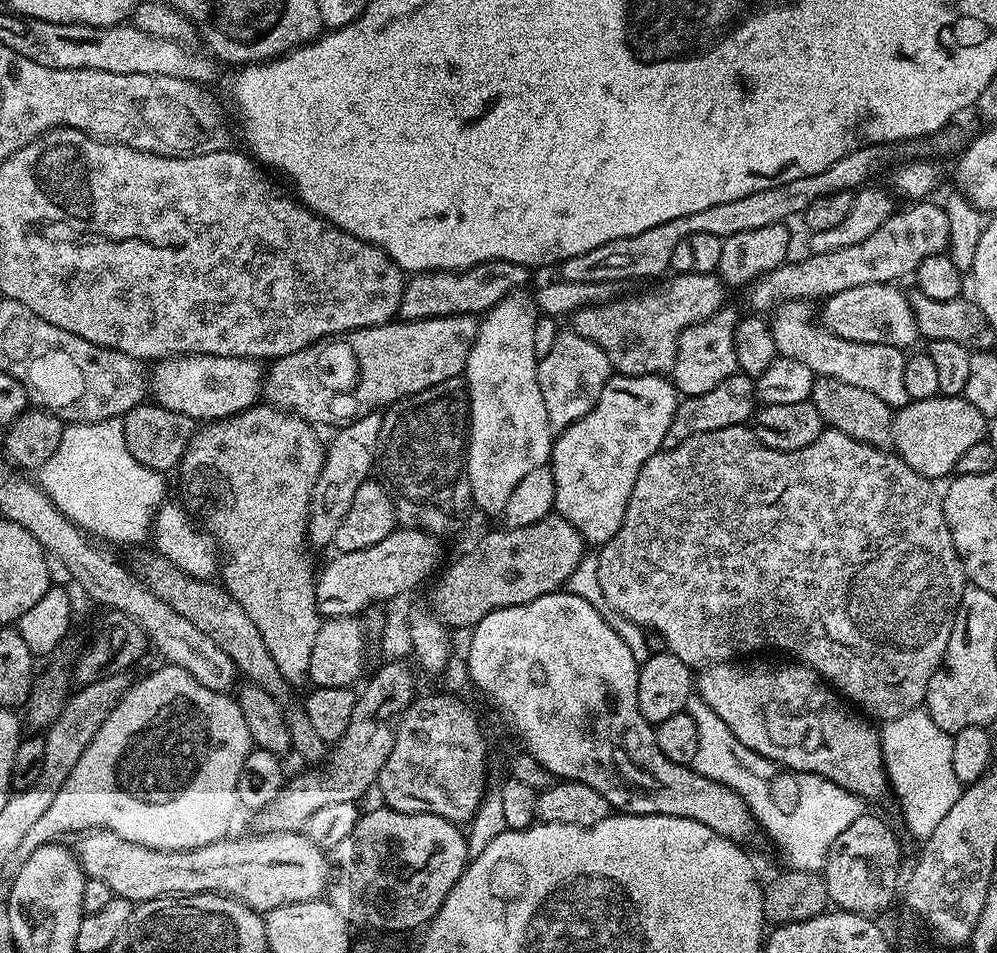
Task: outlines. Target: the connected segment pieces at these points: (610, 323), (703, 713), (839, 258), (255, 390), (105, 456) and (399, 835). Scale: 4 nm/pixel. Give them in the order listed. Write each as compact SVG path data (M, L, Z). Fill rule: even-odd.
M711 272L672 274L664 282L657 292L641 300L612 300L609 304L578 310L570 318L571 331L601 348L619 375L664 376L671 373L680 336L685 328L701 324L725 307L726 285L719 275Z
M693 694L688 699L686 710L690 718L694 718L694 726L698 726L698 754L694 754L690 767L714 782L725 784L744 799L756 817L757 825L784 855L789 869L823 873L834 838L838 838L838 834L842 834L842 830L858 818L856 802L861 797L821 776L793 772L742 746L742 742L730 734L730 726L726 726L726 722L722 722L722 718L718 718L718 714L714 714L714 710L710 710L699 695Z
M912 202L909 208L893 211L890 218L886 218L886 222L882 222L882 226L878 226L878 230L874 230L874 234L870 234L870 238L865 238L862 242L854 242L854 246L842 246L842 250L830 250L829 252L813 252L805 255L805 260L801 264L792 264L793 262L785 262L779 264L775 270L769 272L767 276L761 276L759 280L753 282L753 284L747 285L746 293L748 292L748 304L753 313L756 314L772 314L775 313L777 307L787 302L787 300L807 300L818 302L823 298L838 294L842 290L854 290L854 286L866 286L867 284L896 284L900 282L903 276L911 277L917 266L922 262L926 262L926 258L931 256L941 255L948 247L948 239L950 238L950 222L948 221L948 215L945 214L943 207L939 203L928 204L932 202Z
M174 356L170 360L159 361L153 368L156 369L151 369L150 372L150 392L155 403L166 410L186 414L197 422L226 420L253 407L261 399L266 375L265 365L261 361L229 356Z
M120 418L93 424L68 424L62 442L58 442L58 450L54 450L54 455L38 469L40 487L61 514L89 537L97 541L109 540L112 544L140 544L149 539L156 512L166 503L164 480L165 473L142 466L142 462L135 460L134 454L126 450L124 422Z
M379 806L373 812L365 811L358 826L350 830L338 846L327 853L330 865L326 899L329 904L346 918L349 925L373 928L376 932L408 932L411 928L423 929L435 918L442 902L468 867L467 835L461 825L442 818L438 814L410 814L396 812L387 806Z

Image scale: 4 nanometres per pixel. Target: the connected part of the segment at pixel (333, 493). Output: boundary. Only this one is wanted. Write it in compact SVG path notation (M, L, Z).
M379 411L371 412L345 424L327 445L324 455L324 466L320 471L318 482L315 483L312 495L311 514L308 524L308 541L311 547L328 547L335 541L338 527L346 518L354 495L370 479L378 464L380 451L380 431L384 425L383 415Z

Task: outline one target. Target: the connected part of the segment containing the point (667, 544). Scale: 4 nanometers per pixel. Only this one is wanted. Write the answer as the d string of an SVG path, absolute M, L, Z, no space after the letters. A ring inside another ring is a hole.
M743 424L694 434L686 438L686 442L652 455L646 466L638 470L638 482L634 482L634 490L630 490L626 518L622 518L618 534L602 545L596 561L598 582L602 582L602 594L608 608L649 633L657 632L664 639L663 647L689 666L723 664L735 661L737 657L751 657L748 656L751 652L777 648L788 655L785 657L814 669L845 701L880 722L896 719L924 704L930 678L934 678L946 654L946 642L950 642L950 630L954 630L958 602L962 602L966 583L964 567L944 517L941 489L910 470L895 451L863 444L835 430L825 430L813 444L802 450L779 452L762 446L755 431Z

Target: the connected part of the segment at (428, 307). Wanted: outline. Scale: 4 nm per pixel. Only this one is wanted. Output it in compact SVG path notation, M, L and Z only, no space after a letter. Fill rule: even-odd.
M491 260L465 272L417 272L405 283L398 313L401 321L429 320L443 316L474 316L487 314L511 292L527 289L530 270L524 264Z

